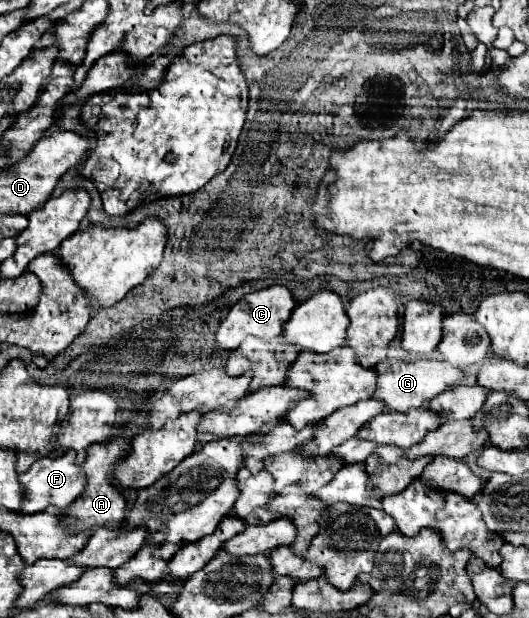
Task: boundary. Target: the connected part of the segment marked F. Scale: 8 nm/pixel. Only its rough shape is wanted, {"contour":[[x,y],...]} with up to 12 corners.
{"contour":[[69,451],[35,461],[19,481],[21,513],[67,509],[85,489]]}

